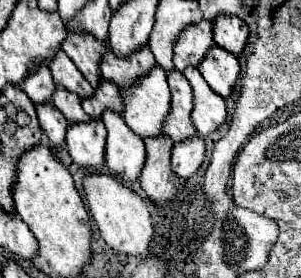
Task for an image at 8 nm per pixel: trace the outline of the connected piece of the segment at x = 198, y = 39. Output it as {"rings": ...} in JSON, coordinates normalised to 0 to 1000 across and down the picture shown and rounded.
{"rings":[[[668,68],[661,83],[621,90],[581,162],[575,162],[575,227],[588,255],[608,255],[615,241],[641,227],[668,227],[681,205],[681,183],[708,162],[708,119],[701,119],[701,76]]]}

